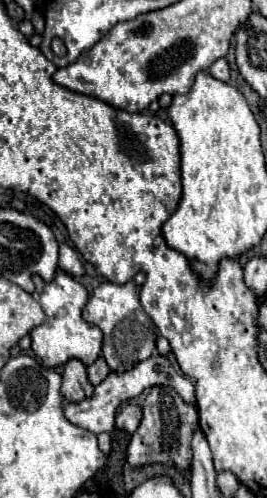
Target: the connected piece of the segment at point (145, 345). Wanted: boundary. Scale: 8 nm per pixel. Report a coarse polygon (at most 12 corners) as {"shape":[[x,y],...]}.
{"shape":[[143,273],[105,281],[83,319],[103,331],[111,373],[155,351],[157,331],[141,311]]}

